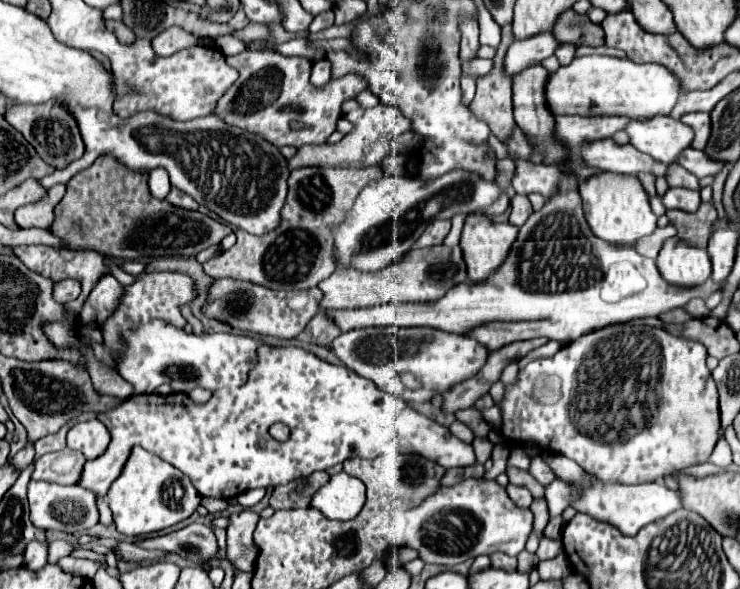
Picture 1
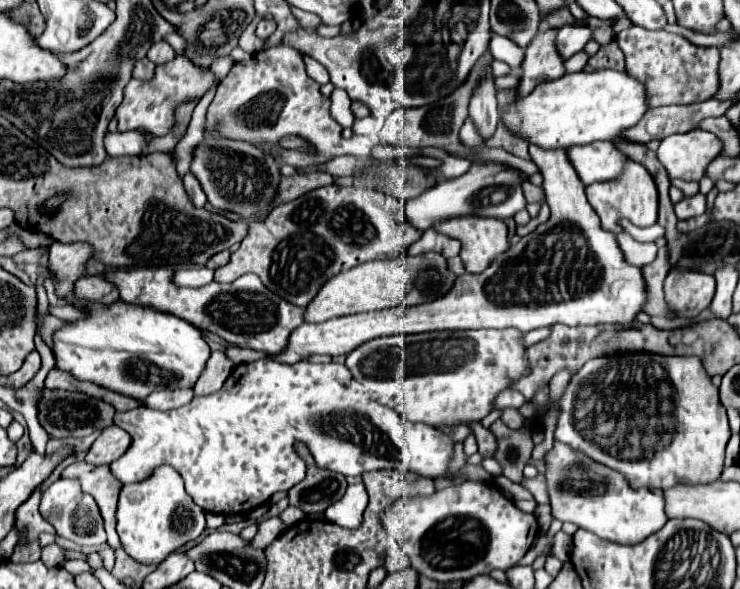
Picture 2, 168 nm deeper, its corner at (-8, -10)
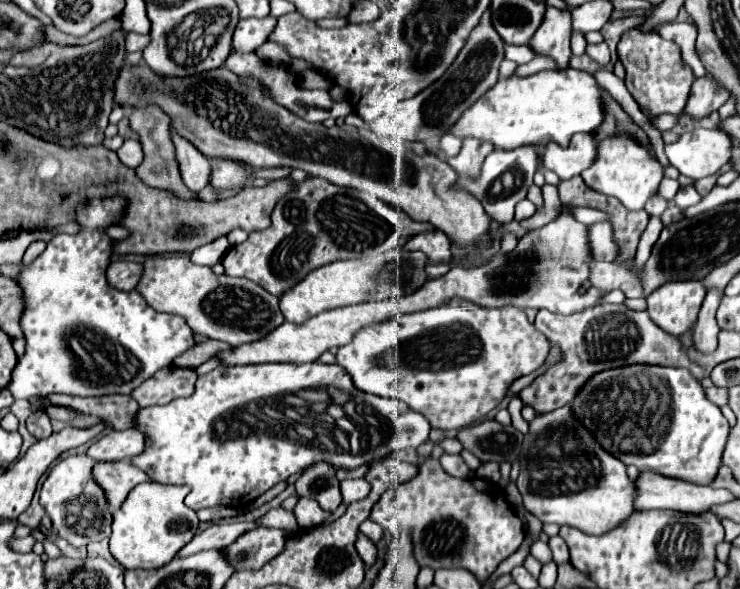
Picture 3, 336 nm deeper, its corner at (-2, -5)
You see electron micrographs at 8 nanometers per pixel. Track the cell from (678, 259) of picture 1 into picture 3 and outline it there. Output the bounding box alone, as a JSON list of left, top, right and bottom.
[646,281,706,337]

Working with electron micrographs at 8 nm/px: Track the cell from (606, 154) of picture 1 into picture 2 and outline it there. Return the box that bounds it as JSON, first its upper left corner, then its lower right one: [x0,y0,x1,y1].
[568,142,628,186]

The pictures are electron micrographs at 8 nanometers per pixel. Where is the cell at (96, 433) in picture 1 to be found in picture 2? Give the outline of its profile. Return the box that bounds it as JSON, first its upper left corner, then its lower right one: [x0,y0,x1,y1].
[86,426,132,466]

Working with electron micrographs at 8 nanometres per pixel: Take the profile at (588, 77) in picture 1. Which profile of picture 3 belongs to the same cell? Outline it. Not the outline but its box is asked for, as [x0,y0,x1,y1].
[448,67,604,151]

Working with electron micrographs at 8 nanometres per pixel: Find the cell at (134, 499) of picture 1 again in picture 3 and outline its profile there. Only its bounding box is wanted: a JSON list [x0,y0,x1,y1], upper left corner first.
[110,483,198,569]

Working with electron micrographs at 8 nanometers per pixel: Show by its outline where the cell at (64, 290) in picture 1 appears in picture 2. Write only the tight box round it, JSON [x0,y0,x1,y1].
[74,276,118,304]

